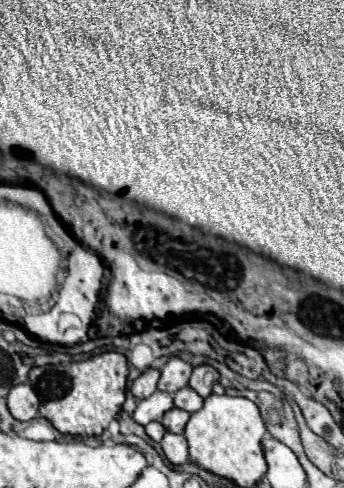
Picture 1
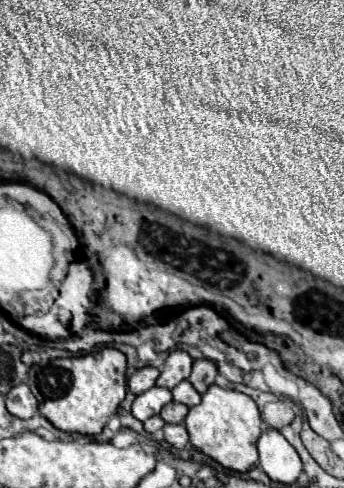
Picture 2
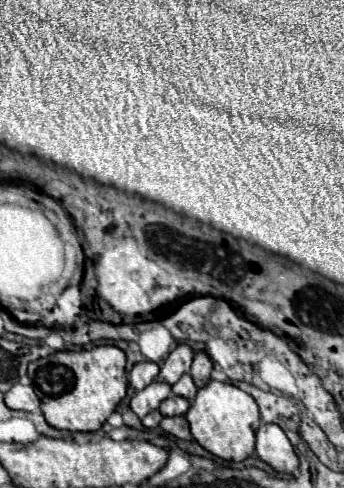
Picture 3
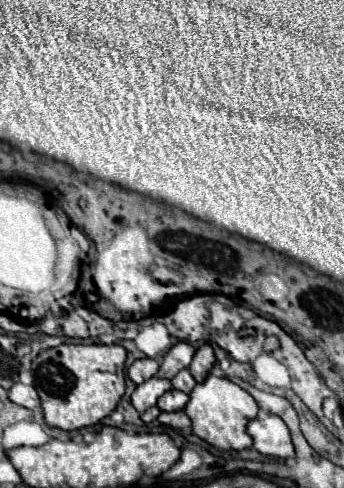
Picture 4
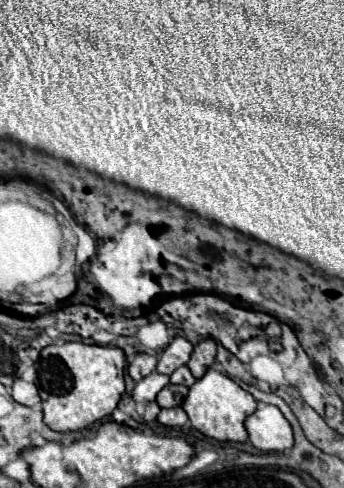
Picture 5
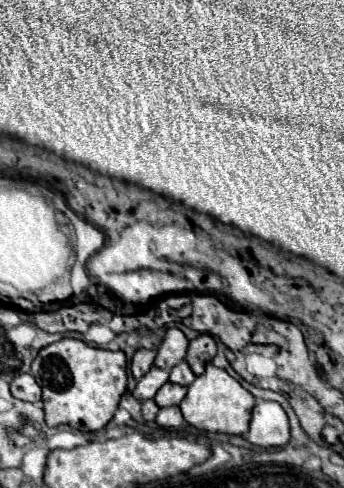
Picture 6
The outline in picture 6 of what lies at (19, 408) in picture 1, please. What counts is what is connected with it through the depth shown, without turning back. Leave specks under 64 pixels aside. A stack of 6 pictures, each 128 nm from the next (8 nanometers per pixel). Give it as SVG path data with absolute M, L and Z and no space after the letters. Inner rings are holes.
M20 374L10 382L10 392L14 398L24 400L24 402L38 402L40 400L40 386L32 378L32 374Z

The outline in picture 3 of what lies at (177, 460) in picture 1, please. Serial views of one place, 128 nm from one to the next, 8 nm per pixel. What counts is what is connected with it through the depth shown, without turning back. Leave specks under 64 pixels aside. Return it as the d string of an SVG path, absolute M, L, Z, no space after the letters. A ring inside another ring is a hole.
M174 416L174 418L164 418L160 422L162 430L178 440L192 440L190 428L188 428L188 420L184 416Z

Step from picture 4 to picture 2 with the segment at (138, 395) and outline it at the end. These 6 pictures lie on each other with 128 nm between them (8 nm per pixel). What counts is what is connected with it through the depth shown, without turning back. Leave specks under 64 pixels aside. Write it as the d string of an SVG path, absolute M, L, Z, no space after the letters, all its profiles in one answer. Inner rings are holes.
M150 388L148 392L136 396L134 404L132 404L132 414L134 418L138 418L140 422L156 416L166 404L172 402L172 392L168 388Z

